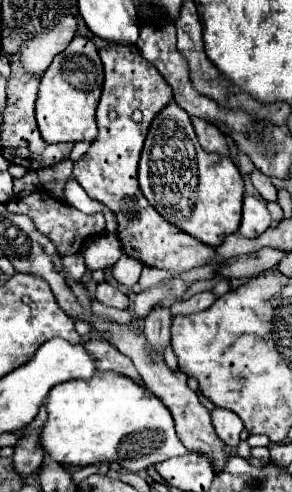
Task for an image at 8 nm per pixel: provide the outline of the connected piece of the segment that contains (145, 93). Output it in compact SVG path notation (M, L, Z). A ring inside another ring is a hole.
M114 45L102 47L100 57L104 63L104 89L96 111L98 137L92 141L88 153L74 163L74 179L88 193L88 197L104 203L118 219L118 237L122 251L128 257L142 261L148 267L166 271L190 271L216 257L216 249L196 241L192 235L176 229L146 201L138 187L138 161L150 129L150 123L164 105L174 101L170 85L160 77L158 69L144 61L138 47ZM134 111L142 111L142 123L132 121Z

